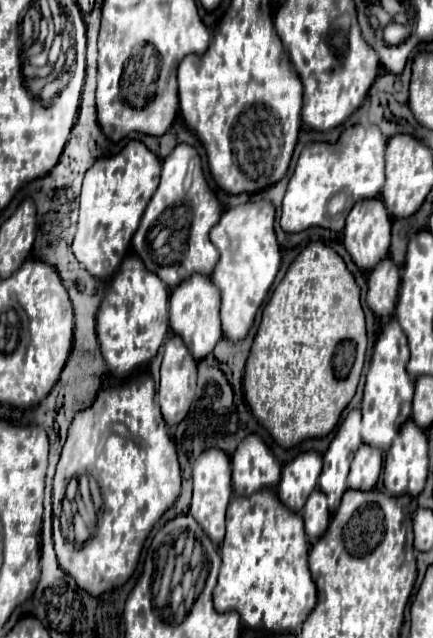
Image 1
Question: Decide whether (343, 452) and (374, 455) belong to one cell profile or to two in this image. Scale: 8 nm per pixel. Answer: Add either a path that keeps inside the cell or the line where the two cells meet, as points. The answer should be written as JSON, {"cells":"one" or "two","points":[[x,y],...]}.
{"cells":"two","points":[[349,488],[347,480],[349,480],[351,462],[354,458],[354,455],[358,452],[360,445],[363,442]]}

